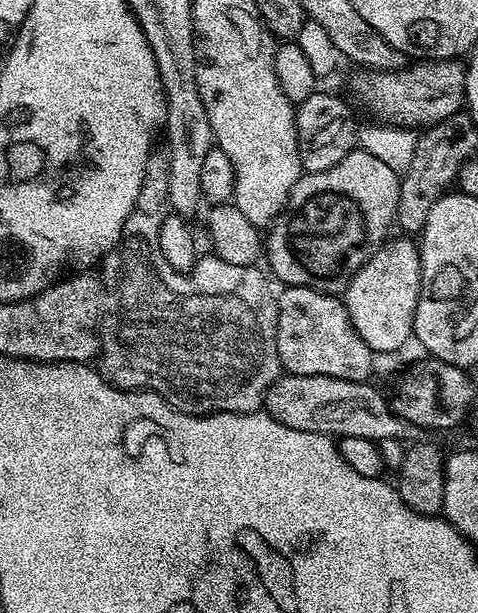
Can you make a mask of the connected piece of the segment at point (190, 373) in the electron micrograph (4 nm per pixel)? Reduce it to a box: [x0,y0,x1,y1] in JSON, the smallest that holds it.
[99,148,283,414]

